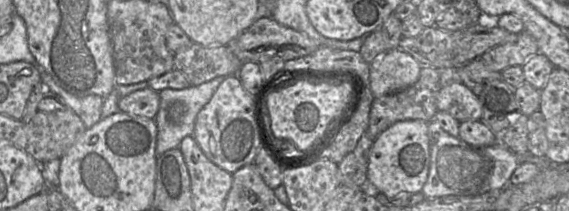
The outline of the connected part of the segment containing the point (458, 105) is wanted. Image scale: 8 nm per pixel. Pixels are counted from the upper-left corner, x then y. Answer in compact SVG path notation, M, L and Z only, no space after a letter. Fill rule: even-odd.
M450 83L439 91L437 108L460 122L480 121L482 118L478 96L460 83Z

